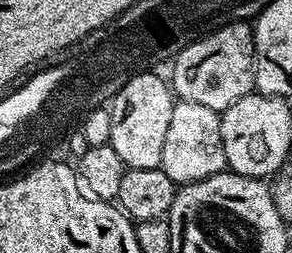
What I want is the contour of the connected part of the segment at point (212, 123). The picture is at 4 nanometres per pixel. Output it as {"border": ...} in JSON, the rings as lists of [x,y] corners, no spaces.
{"border":[[[174,100],[171,107],[171,123],[167,126],[167,135],[163,139],[163,159],[159,167],[167,175],[167,179],[171,179],[178,187],[226,172],[221,114],[199,103]]]}

